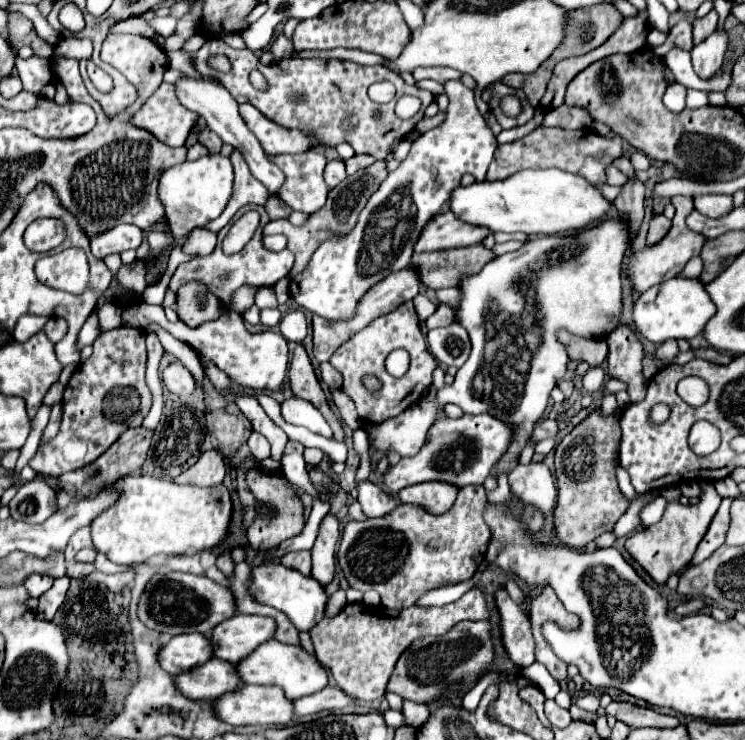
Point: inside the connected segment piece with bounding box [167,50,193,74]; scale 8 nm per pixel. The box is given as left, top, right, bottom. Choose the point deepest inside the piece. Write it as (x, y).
(178, 60)

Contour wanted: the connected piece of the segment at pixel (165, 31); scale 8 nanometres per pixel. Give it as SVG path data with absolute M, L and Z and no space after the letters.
M170 16L156 17L149 24L160 35L168 37L172 34L172 30L176 28L177 20Z

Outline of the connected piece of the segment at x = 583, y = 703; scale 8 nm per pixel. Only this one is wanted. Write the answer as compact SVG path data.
M589 693L577 698L577 705L587 711L596 712L600 707L599 699L593 694Z

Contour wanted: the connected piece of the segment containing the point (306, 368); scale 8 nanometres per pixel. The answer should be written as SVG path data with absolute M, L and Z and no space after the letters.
M297 344L293 356L291 356L291 364L289 364L289 386L291 386L291 392L297 396L297 398L303 398L303 400L309 400L327 420L327 424L331 426L333 430L333 438L335 440L343 440L343 426L339 422L339 418L333 414L323 390L321 390L321 384L313 372L313 366L309 362L309 356L303 348L303 344Z

